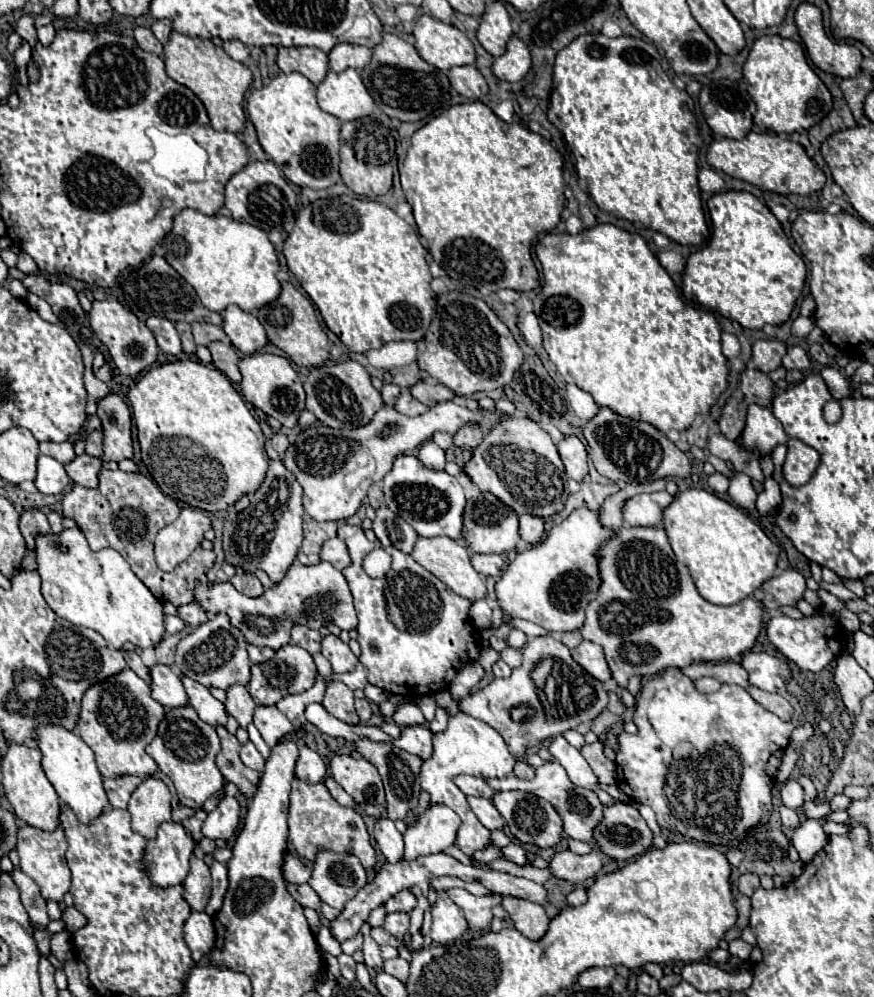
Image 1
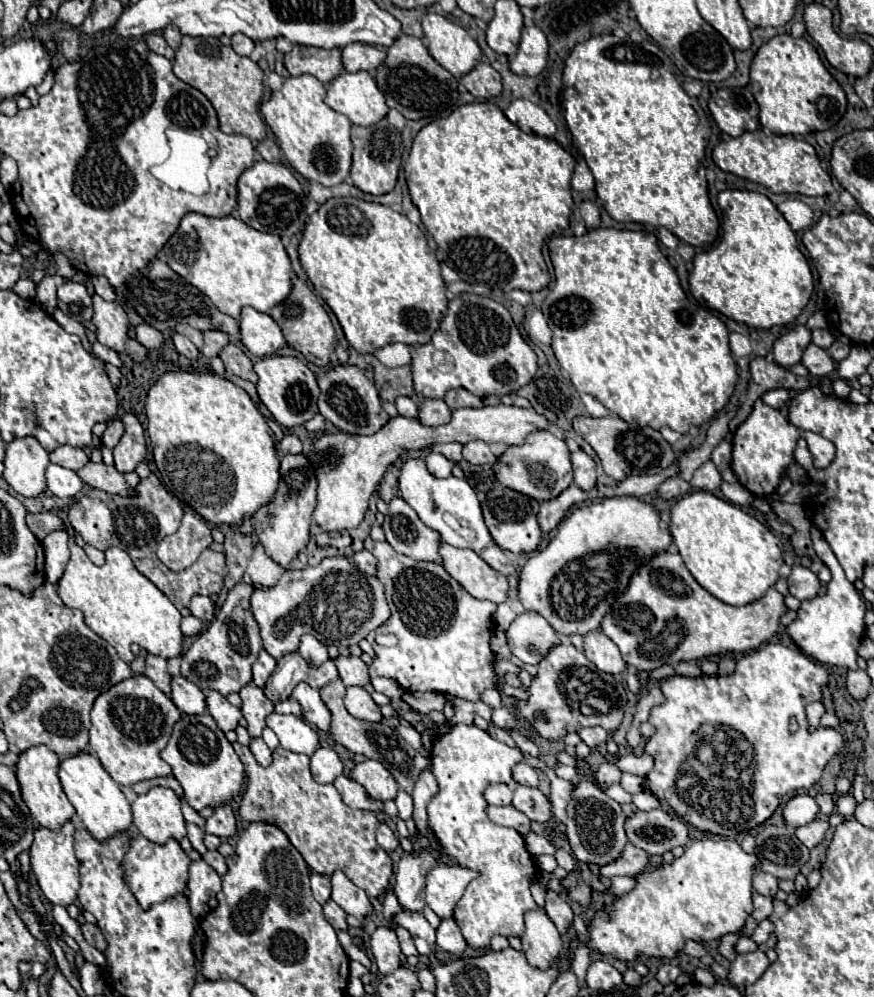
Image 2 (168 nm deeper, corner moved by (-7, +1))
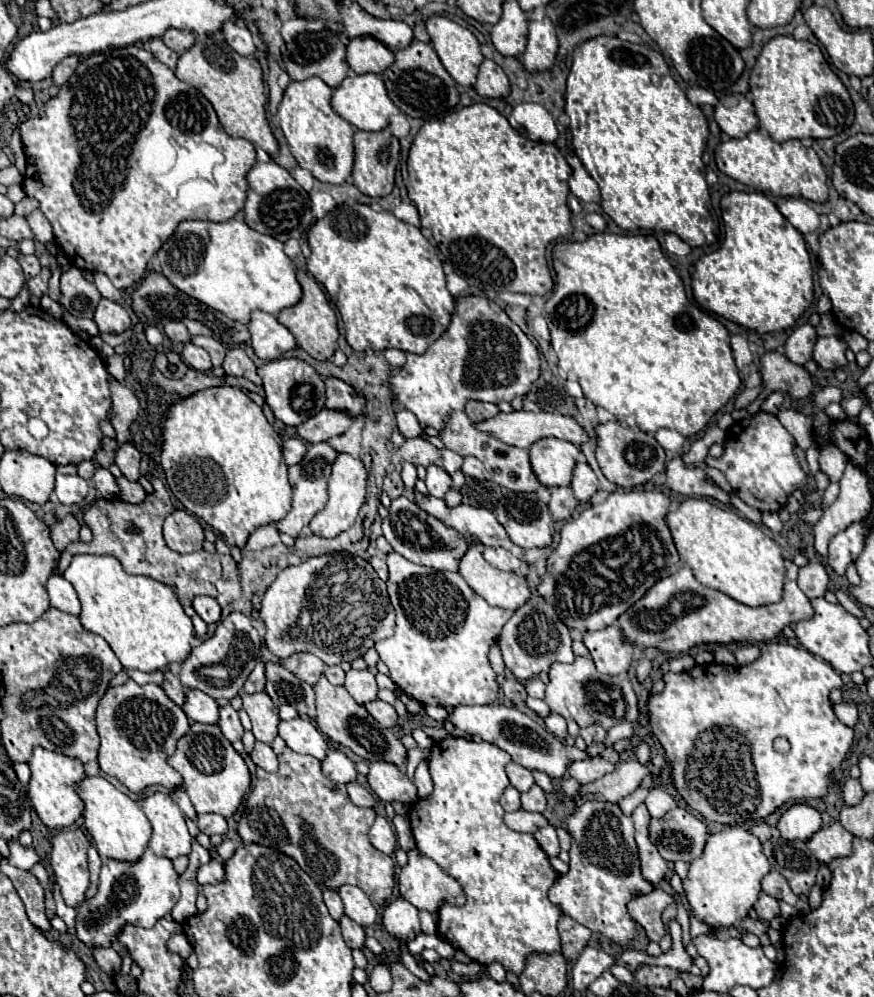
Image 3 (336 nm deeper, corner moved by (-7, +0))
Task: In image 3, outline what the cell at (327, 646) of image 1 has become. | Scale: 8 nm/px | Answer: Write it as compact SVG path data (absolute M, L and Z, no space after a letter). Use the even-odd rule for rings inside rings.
M350 670L346 672L344 688L352 694L358 704L368 704L378 700L378 684L370 670Z

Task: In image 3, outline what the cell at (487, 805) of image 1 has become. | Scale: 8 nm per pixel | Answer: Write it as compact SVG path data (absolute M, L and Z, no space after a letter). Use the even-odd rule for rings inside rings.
M516 810L504 816L504 822L508 828L516 830L516 832L528 832L534 834L536 830L548 826L548 818L544 814L534 814L534 812L526 812L526 810Z

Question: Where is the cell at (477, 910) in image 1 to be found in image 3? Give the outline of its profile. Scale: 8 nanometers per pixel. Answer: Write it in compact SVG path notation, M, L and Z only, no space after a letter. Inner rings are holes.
M446 738L434 742L430 752L430 774L434 780L434 790L428 798L418 798L410 804L408 820L416 850L420 856L434 860L448 876L456 878L464 890L466 904L440 904L438 908L438 936L462 950L470 960L480 964L502 964L506 972L516 976L522 974L526 958L530 954L556 954L560 952L558 920L562 910L548 900L548 890L558 882L558 874L552 868L548 854L540 848L532 834L514 832L504 824L504 810L500 806L502 792L510 786L504 766L510 756L488 742L472 742L466 738Z

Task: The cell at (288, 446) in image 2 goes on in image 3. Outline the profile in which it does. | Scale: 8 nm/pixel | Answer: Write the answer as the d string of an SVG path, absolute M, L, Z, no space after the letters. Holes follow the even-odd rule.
M288 438L284 442L284 458L286 458L288 466L300 464L304 454L306 454L306 444L300 438Z

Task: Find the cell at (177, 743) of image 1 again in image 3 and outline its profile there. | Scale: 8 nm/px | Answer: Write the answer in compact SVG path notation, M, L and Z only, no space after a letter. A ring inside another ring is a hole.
M192 722L188 734L178 740L176 752L168 758L168 764L182 774L182 788L190 796L190 802L194 804L198 814L212 812L224 816L226 820L232 818L238 810L252 780L244 758L234 750L230 740L224 738L222 730L210 724Z

